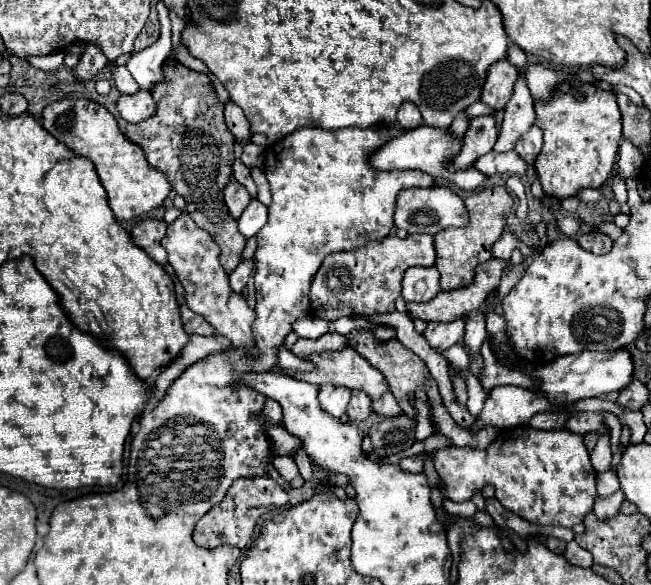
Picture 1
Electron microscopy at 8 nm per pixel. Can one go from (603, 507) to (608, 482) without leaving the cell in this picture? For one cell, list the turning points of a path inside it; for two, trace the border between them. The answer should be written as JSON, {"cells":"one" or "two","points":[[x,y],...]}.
{"cells":"two","points":[[598,496],[601,496],[602,498],[607,498],[608,496],[615,494],[620,489]]}

